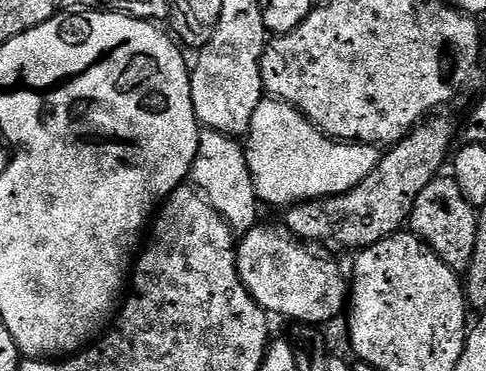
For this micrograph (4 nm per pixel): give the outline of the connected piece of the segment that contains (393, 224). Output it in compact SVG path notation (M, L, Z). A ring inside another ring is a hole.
M443 113L428 118L390 148L380 158L373 173L369 173L369 177L365 177L365 181L358 183L353 190L286 208L286 230L311 245L328 243L331 247L354 249L372 247L377 245L377 241L400 234L408 226L417 197L421 197L421 189L440 178L442 171L439 170L446 163L448 166L449 156L456 146L455 139L457 143L457 123L455 127L454 121L446 119Z

